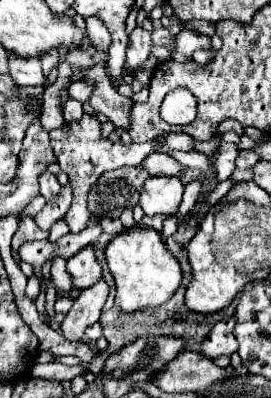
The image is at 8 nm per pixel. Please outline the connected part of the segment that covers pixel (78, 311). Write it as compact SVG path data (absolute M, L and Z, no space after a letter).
M101 278L101 282L95 282L93 286L89 286L89 290L83 290L81 296L75 300L73 308L69 310L65 322L61 324L63 336L67 340L81 340L85 328L99 320L99 314L101 314L101 308L105 304L107 296L109 296L109 286L107 286L105 278Z

